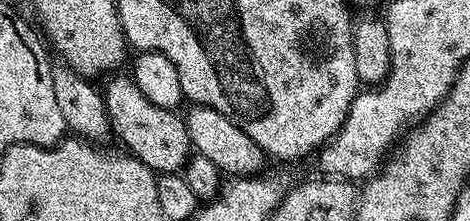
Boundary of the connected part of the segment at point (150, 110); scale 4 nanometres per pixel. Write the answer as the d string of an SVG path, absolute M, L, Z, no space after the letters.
M133 77L113 78L104 87L106 111L113 137L118 137L123 142L121 145L148 169L153 170L155 175L179 173L192 153L185 117L173 110L156 108L156 104L152 104L152 100L148 100L144 92L136 88Z

